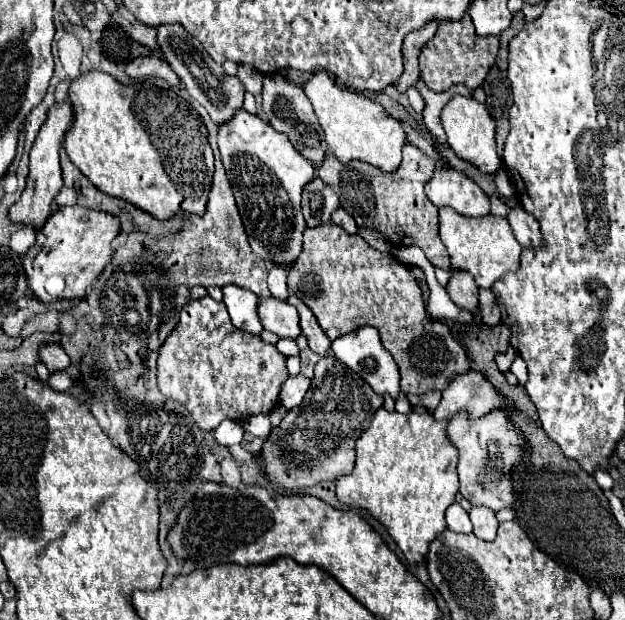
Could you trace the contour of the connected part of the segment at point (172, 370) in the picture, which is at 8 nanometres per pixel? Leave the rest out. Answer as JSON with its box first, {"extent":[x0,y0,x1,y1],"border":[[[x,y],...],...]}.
{"extent":[158,296,288,430],"border":[[[210,296],[192,300],[180,310],[176,328],[168,334],[158,352],[158,388],[168,400],[180,402],[202,430],[214,430],[222,420],[248,420],[254,414],[268,416],[278,404],[280,386],[288,378],[286,356],[278,352],[274,344],[262,342],[260,336],[252,336],[232,326],[224,302],[216,302]]]}

